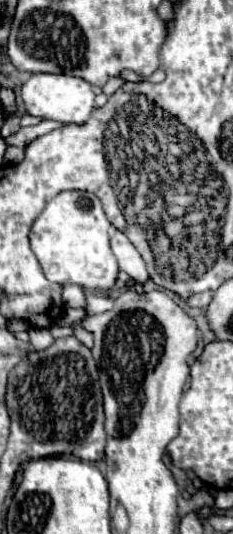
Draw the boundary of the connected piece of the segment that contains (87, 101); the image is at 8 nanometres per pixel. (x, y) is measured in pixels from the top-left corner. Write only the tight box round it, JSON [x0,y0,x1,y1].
[21,73,95,123]

